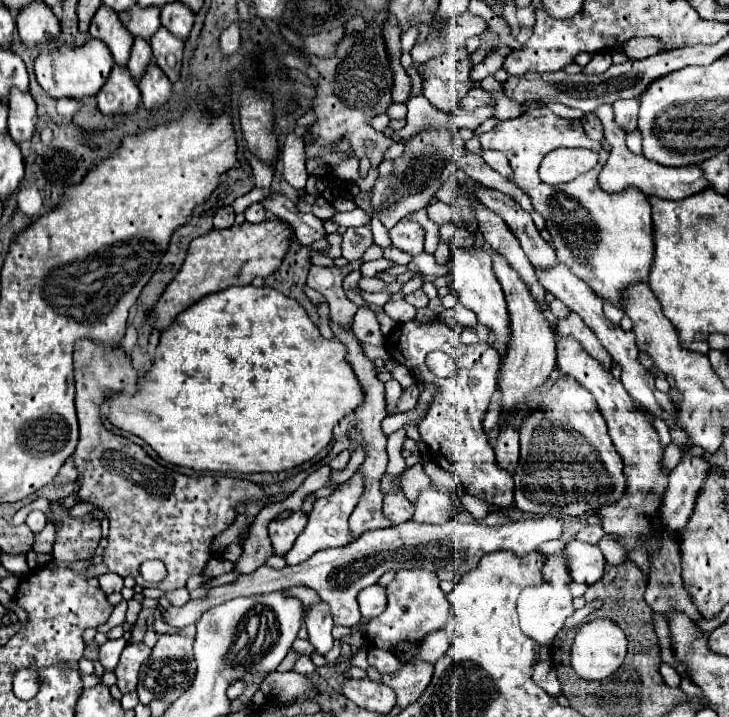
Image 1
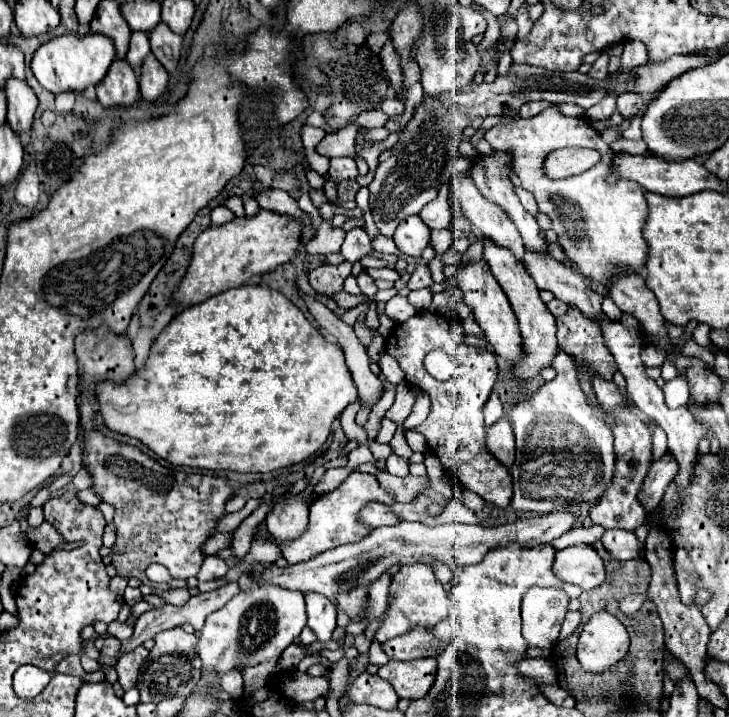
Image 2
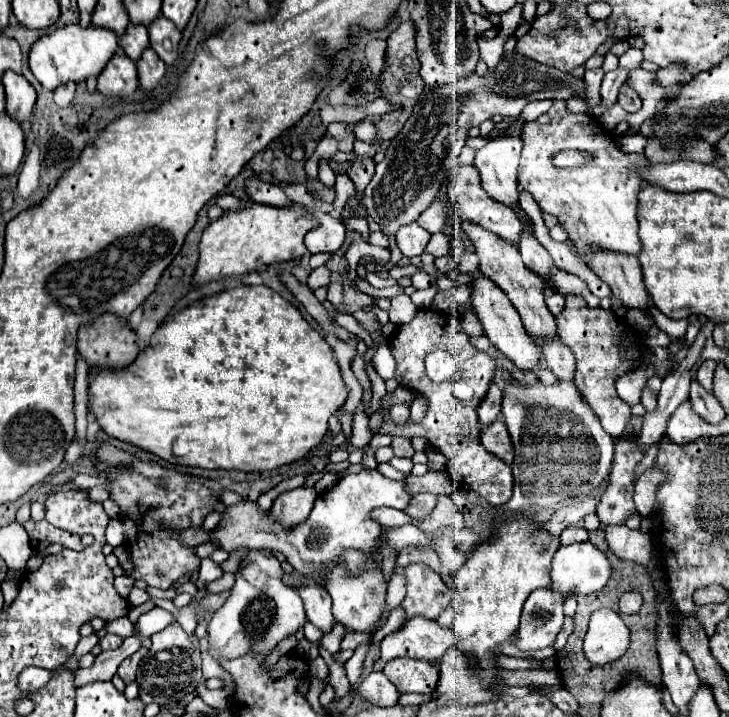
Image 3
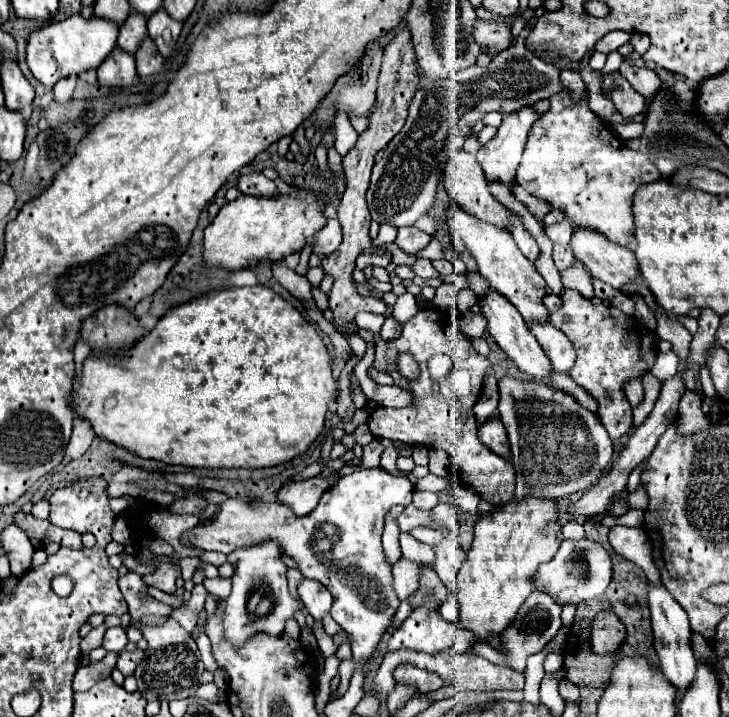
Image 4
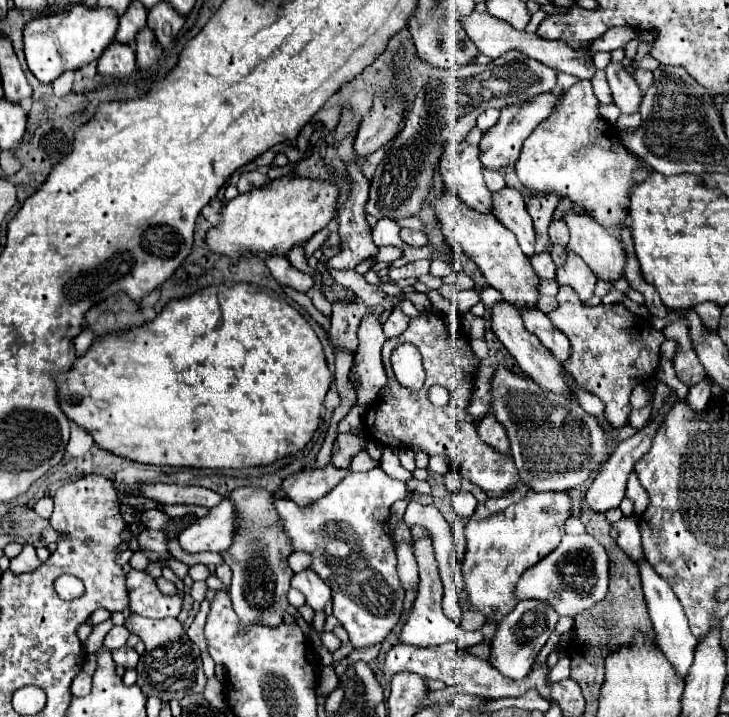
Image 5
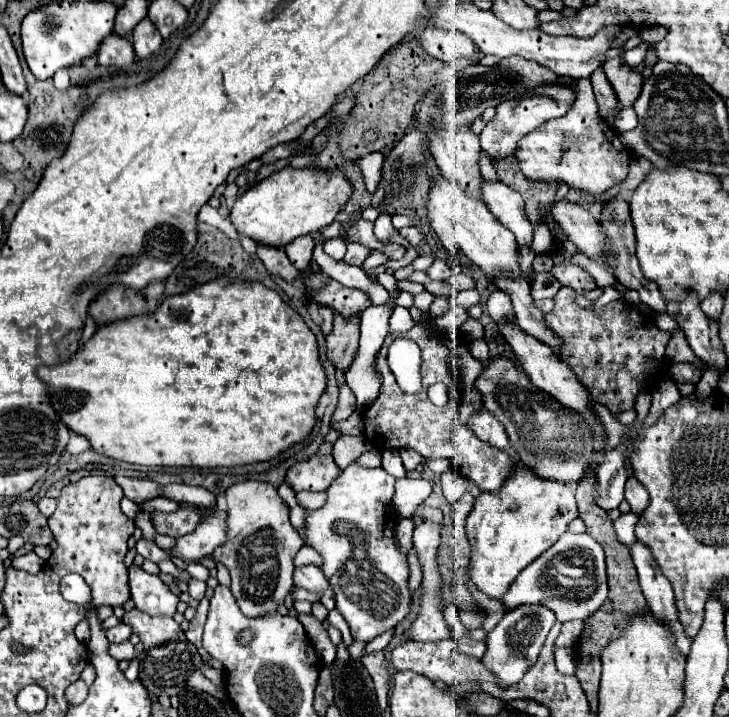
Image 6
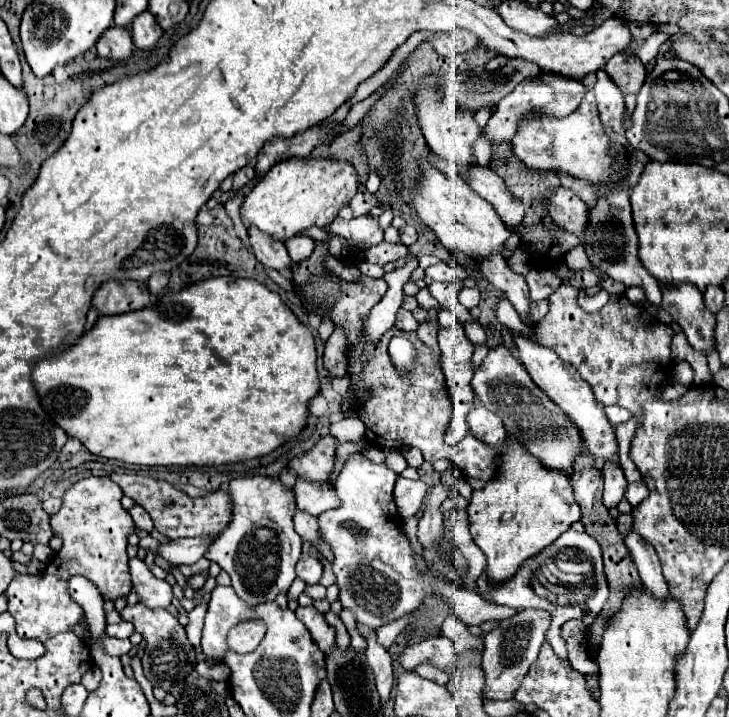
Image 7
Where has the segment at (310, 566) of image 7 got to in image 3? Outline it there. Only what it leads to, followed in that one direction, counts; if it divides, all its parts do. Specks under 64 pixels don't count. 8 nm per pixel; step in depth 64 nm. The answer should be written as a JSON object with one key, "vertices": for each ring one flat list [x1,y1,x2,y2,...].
{"vertices":[[300,588,300,598,304,600,308,620,322,632,330,634,336,620,332,616,332,600,324,588]]}

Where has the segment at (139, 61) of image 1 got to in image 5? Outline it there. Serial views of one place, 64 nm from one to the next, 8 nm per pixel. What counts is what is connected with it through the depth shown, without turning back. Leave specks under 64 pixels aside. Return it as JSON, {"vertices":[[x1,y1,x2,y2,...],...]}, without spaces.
{"vertices":[[132,2,128,6,128,12,120,18,120,26,118,26,118,32,116,32,116,42,120,44,134,44,134,38,136,34,146,26,146,8,142,4,136,4]]}

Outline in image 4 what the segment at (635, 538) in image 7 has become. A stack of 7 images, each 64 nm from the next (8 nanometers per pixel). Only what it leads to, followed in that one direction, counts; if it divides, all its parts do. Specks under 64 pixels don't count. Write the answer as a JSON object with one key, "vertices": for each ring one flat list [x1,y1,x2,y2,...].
{"vertices":[[650,584,648,592,648,606,652,612,652,630,654,630,654,650,660,658,660,668,666,676,666,680,676,688,678,698,682,698,688,688,694,682,696,676,696,658,690,648,690,622,686,612,676,604,676,600,670,596,666,588,658,588]]}

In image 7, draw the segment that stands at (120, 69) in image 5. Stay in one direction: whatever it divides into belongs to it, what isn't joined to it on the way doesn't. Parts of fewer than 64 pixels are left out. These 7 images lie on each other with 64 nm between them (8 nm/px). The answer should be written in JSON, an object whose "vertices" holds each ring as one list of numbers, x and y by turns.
{"vertices":[[116,26,108,28,104,36,96,44,98,56,114,62,126,62,132,54,132,38,128,30,120,30]]}

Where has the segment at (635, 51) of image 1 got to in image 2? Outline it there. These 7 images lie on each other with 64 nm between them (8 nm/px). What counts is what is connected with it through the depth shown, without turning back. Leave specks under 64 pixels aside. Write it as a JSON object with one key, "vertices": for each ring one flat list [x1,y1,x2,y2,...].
{"vertices":[[630,40,624,44,624,54,622,54,622,66,624,68,632,68,632,66,640,66,648,60,648,48,646,44,642,44,640,40]]}

